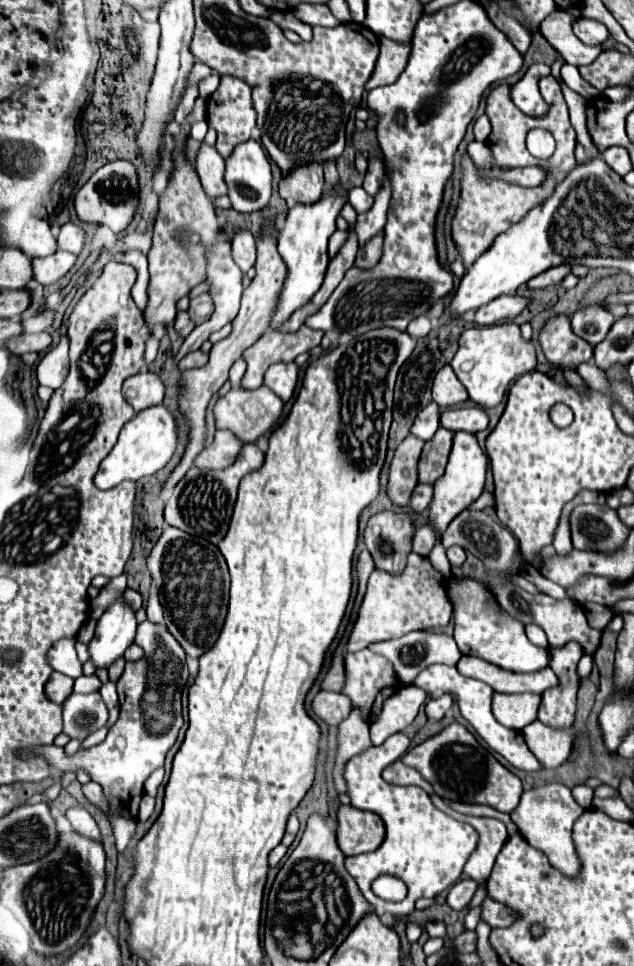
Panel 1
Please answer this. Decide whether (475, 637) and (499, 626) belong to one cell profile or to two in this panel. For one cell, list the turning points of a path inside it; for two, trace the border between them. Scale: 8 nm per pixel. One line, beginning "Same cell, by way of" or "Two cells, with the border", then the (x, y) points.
Same cell, by way of (476, 625)

